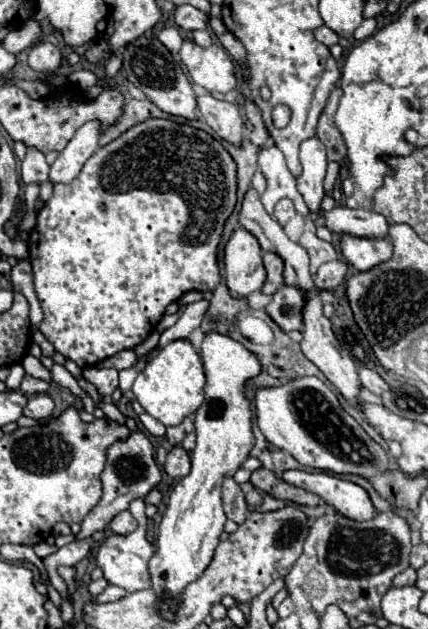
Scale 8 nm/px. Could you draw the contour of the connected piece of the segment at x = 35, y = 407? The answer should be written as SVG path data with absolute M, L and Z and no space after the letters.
M34 394L28 398L24 416L36 418L36 420L48 420L52 416L52 410L54 410L54 402L48 394Z

